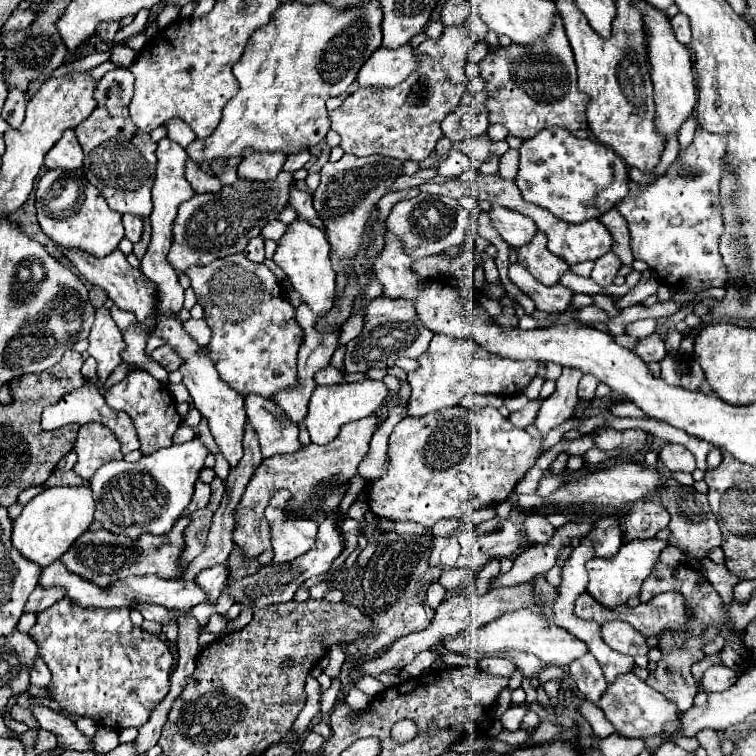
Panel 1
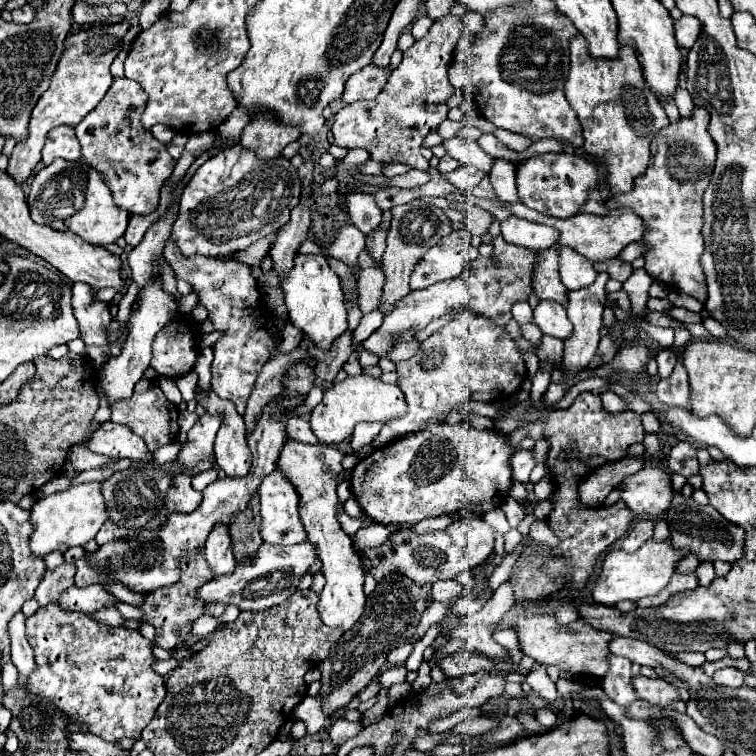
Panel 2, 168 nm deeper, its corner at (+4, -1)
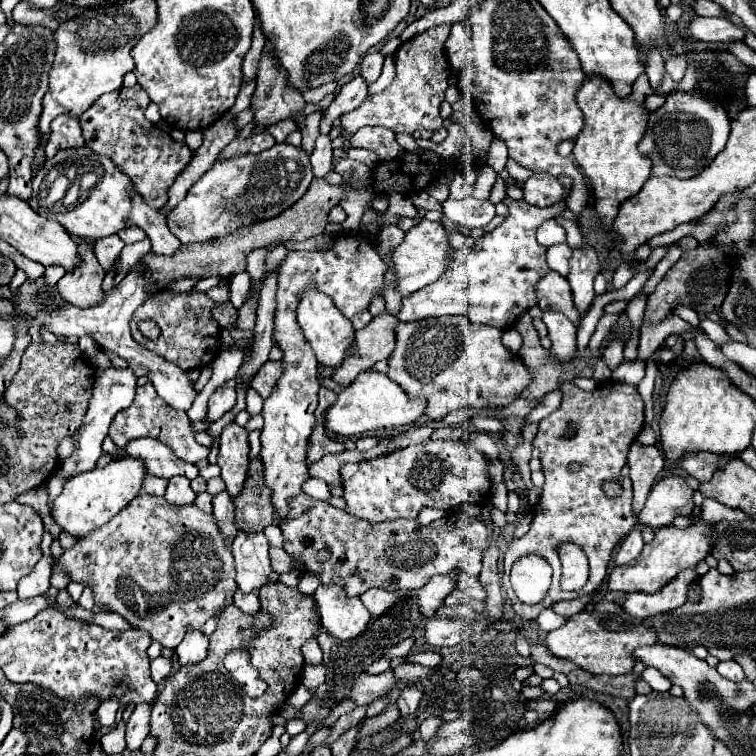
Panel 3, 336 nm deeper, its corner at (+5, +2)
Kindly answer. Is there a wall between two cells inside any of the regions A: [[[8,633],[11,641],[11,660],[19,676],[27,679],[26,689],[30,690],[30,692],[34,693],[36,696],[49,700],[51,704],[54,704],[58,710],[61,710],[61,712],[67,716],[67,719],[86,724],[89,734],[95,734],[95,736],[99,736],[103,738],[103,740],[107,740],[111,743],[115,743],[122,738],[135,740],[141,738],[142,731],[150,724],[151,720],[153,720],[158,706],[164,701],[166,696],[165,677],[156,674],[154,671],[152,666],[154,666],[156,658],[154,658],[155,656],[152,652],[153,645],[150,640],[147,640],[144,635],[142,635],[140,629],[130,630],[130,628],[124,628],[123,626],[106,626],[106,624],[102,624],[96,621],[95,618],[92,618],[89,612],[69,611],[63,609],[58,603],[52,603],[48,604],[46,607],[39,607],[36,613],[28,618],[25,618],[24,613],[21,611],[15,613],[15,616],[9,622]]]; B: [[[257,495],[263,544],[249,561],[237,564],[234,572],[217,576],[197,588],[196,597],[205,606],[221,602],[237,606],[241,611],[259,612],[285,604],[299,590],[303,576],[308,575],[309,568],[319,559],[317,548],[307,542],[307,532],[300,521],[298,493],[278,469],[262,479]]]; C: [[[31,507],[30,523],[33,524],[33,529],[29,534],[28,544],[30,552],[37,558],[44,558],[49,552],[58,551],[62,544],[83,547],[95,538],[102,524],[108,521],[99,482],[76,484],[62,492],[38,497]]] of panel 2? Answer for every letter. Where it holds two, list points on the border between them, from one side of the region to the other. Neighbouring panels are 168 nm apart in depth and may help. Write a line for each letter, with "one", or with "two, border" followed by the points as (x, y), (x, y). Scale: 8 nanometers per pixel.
A: two, border (26, 618), (24, 620), (24, 635), (33, 653), (35, 664), (27, 679)
B: two, border (306, 541), (286, 546), (273, 546), (263, 543)
C: one

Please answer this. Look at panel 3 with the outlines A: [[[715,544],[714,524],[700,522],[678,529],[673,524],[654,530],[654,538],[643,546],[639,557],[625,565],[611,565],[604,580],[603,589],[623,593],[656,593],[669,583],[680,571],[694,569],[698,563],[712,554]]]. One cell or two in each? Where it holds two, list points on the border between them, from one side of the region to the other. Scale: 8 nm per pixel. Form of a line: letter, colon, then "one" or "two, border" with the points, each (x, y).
A: one

